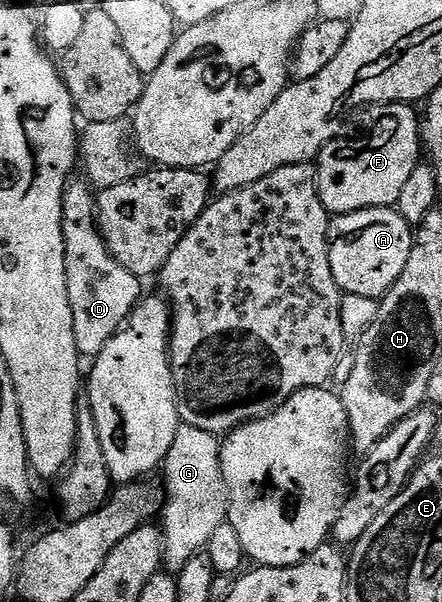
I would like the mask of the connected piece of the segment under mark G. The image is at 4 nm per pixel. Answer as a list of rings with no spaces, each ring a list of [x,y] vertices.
[[[181,424],[176,430],[174,444],[164,457],[164,486],[162,485],[162,529],[164,532],[163,565],[178,572],[195,554],[207,547],[210,536],[228,521],[228,493],[220,467],[221,439],[202,428]]]

